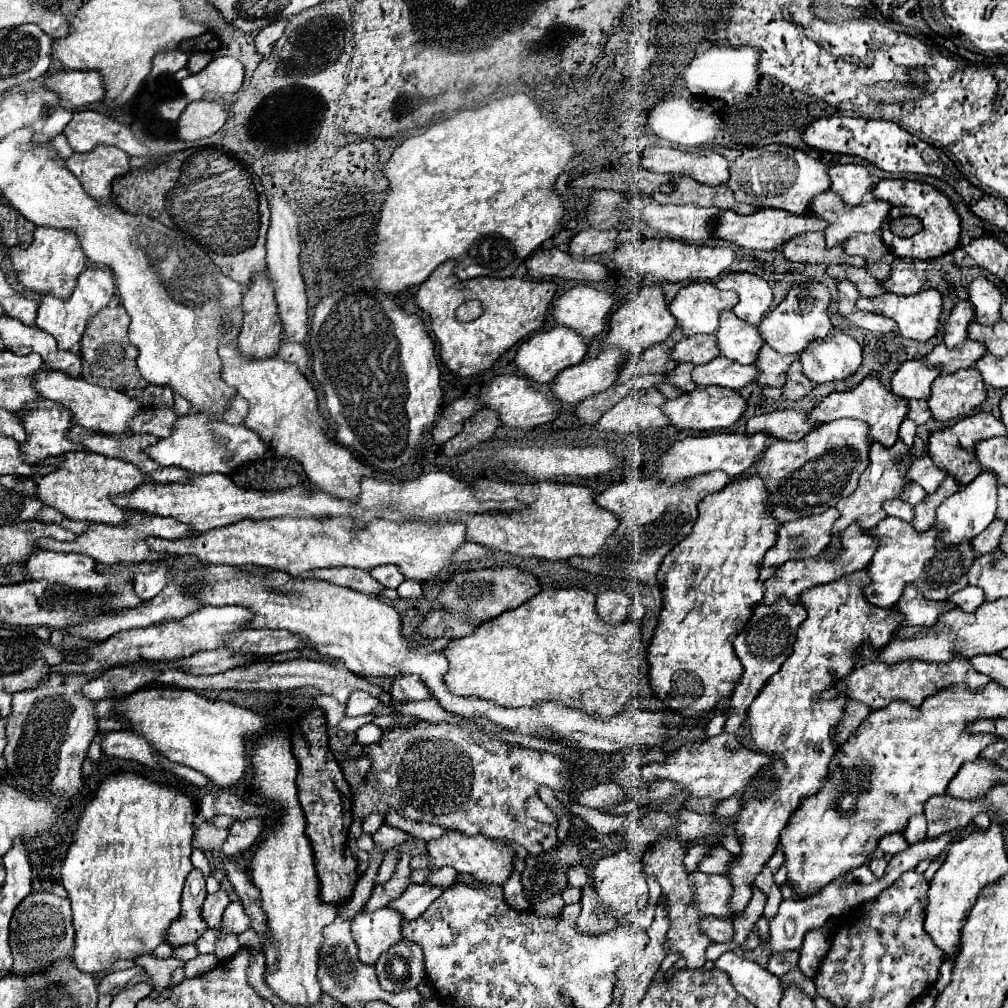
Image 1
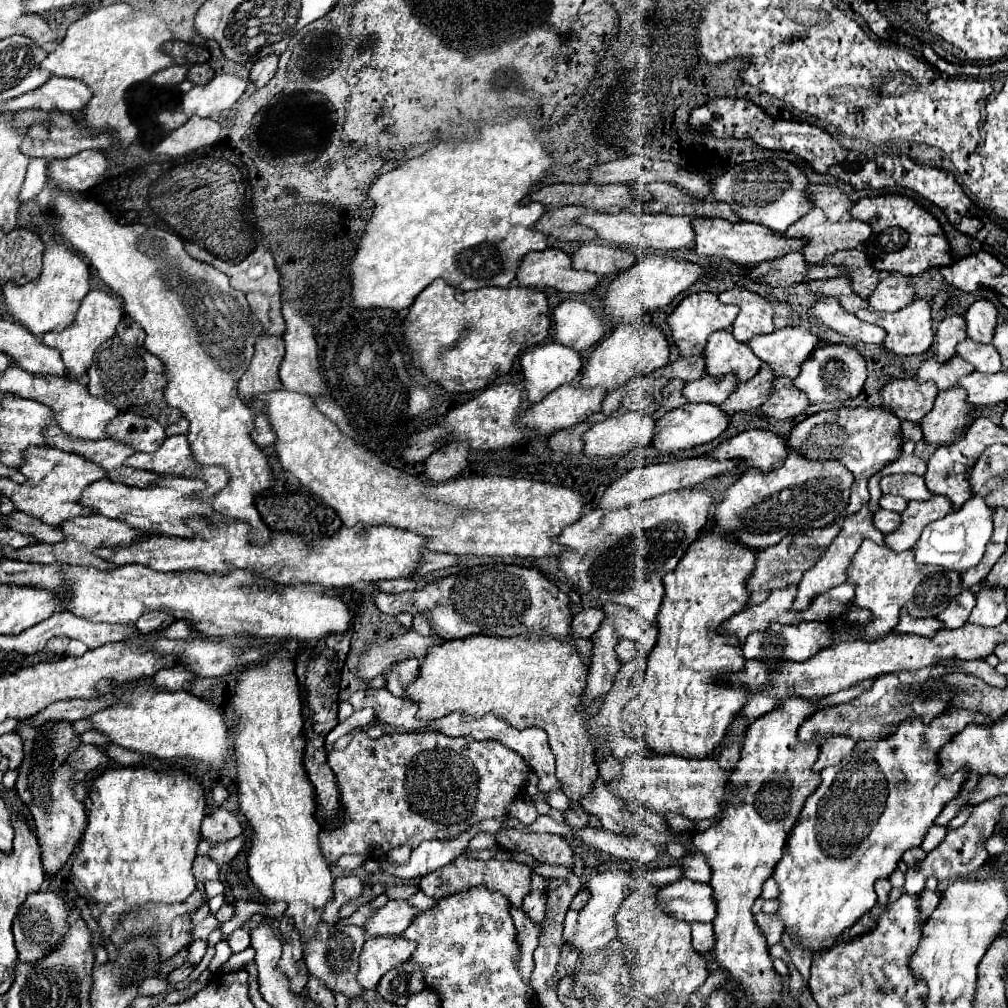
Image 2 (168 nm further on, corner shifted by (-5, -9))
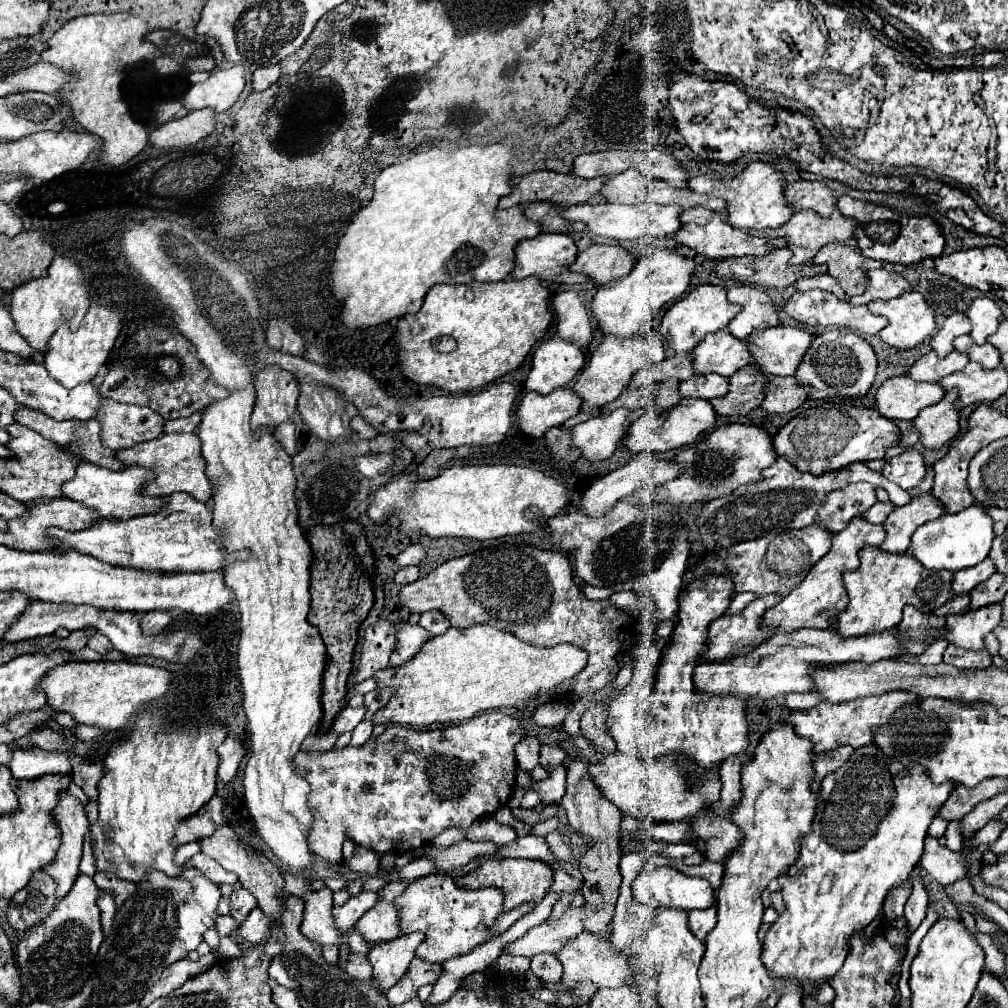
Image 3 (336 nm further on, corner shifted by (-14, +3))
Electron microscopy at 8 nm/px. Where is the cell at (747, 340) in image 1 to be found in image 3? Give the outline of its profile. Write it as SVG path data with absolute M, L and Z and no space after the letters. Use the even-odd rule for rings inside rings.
M722 329L706 335L706 339L692 351L692 363L696 373L718 373L732 377L738 369L752 365L750 347L746 339L738 339Z

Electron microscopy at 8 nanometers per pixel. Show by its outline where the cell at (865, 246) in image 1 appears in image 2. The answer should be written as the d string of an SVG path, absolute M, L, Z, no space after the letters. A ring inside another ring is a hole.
M837 251L833 255L827 255L825 259L829 265L843 265L847 269L847 279L851 279L851 285L861 299L867 299L869 293L873 293L873 289L877 287L879 271L873 269L871 261L863 251Z

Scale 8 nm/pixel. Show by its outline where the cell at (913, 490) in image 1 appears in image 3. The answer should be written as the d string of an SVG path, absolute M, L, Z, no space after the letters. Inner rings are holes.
M778 457L776 463L766 469L764 479L742 485L742 487L734 489L730 495L708 501L702 507L702 511L696 519L696 525L698 525L700 537L702 537L704 549L706 551L722 549L722 547L736 545L740 541L764 537L768 533L780 533L780 531L786 531L786 529L808 527L810 523L816 521L818 509L824 503L828 493L844 489L846 485L858 483L858 481L868 481L874 487L885 489L890 501L896 507L900 507L900 505L904 505L911 500L908 491L890 483L886 477L882 477L882 473L876 473L876 471L868 469L864 463L854 463L854 465L848 465L846 469L838 469L834 473L812 475L812 473L798 471L790 461L786 461L786 457Z

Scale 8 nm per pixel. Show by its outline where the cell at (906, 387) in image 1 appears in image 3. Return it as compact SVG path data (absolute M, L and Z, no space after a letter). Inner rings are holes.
M898 375L882 383L876 393L878 411L890 419L916 419L916 415L944 397L940 383L918 383L912 377Z

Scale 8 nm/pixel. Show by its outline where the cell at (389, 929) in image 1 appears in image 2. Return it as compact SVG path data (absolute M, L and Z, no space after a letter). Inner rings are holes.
M369 937L359 957L357 981L363 989L375 989L387 971L409 961L415 947L403 937Z

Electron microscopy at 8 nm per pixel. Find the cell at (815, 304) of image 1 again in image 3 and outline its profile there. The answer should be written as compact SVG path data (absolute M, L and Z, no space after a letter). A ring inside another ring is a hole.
M776 325L770 329L754 331L750 337L750 353L754 365L766 375L794 375L806 349L812 345L814 335L800 327Z

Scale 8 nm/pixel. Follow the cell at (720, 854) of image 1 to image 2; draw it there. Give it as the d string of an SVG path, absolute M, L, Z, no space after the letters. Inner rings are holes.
M701 853L685 855L679 865L683 869L683 877L687 877L691 881L697 881L697 883L709 883L711 869L709 869L705 857L701 857Z

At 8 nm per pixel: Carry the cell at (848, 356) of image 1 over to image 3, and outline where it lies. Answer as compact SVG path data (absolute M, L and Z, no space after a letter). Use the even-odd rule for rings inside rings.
M832 329L814 339L806 351L796 379L808 385L810 399L832 399L832 397L864 397L874 383L876 375L876 353L874 349L848 329Z

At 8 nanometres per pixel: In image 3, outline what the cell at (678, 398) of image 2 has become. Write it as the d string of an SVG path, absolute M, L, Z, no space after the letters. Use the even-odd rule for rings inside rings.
M670 379L668 383L664 383L664 385L660 387L660 393L658 393L658 397L656 397L656 403L658 403L660 407L664 407L664 409L670 409L670 407L678 405L678 403L680 403L678 385L680 385L680 383L678 383L676 379Z

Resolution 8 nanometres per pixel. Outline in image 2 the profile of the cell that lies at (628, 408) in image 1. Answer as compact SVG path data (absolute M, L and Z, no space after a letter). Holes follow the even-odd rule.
M627 411L617 417L607 417L581 435L585 443L583 453L587 457L613 457L633 447L647 447L653 439L653 427L655 421L645 413Z

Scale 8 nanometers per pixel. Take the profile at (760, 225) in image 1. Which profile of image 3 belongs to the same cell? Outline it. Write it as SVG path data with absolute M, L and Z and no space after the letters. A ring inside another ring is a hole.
M702 207L682 211L680 221L682 221L682 229L676 233L674 239L712 259L726 259L726 257L740 257L740 255L760 257L760 255L768 253L770 249L786 247L786 241L782 241L782 237L780 239L766 239L766 237L758 239L742 229L734 229L732 225L726 225L726 213L716 213L716 211L702 209Z

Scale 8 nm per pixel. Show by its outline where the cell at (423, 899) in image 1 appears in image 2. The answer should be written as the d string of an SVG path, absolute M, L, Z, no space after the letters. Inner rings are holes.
M387 901L385 907L377 909L367 921L365 921L365 933L369 937L389 937L389 935L401 935L405 927L411 925L413 917L419 911L411 907L407 901Z

